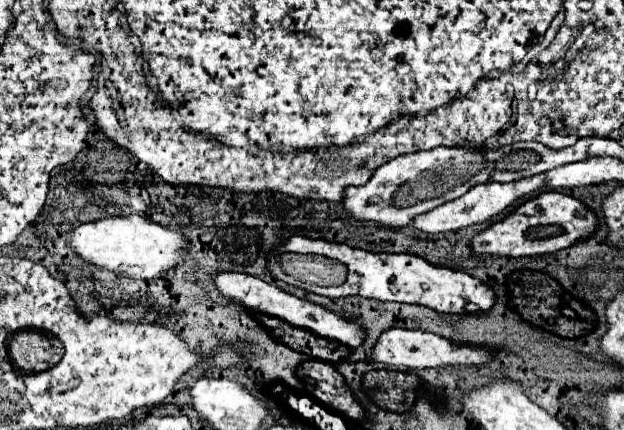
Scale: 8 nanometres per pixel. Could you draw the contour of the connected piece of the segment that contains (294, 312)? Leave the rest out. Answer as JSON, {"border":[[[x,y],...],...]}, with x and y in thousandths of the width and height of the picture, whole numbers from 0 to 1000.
{"border":[[[351,628],[351,633],[345,633],[338,642],[338,651],[345,660],[345,674],[354,688],[361,688],[361,693],[367,693],[373,702],[383,702],[383,707],[389,707],[389,712],[396,712],[396,716],[402,716],[409,726],[444,735],[444,740],[463,749],[466,758],[492,763],[492,767],[505,772],[508,781],[518,781],[518,786],[527,786],[527,791],[540,791],[540,795],[556,800],[563,809],[575,805],[579,791],[582,791],[582,781],[585,781],[585,767],[579,758],[572,758],[569,749],[559,749],[550,735],[543,735],[537,726],[527,726],[518,712],[508,712],[508,707],[502,707],[495,698],[466,688],[466,684],[454,679],[450,670],[444,670],[438,660],[428,660],[428,656],[421,656],[421,651],[415,651],[415,647],[402,642],[402,637],[389,637],[389,633],[354,633]]]}

